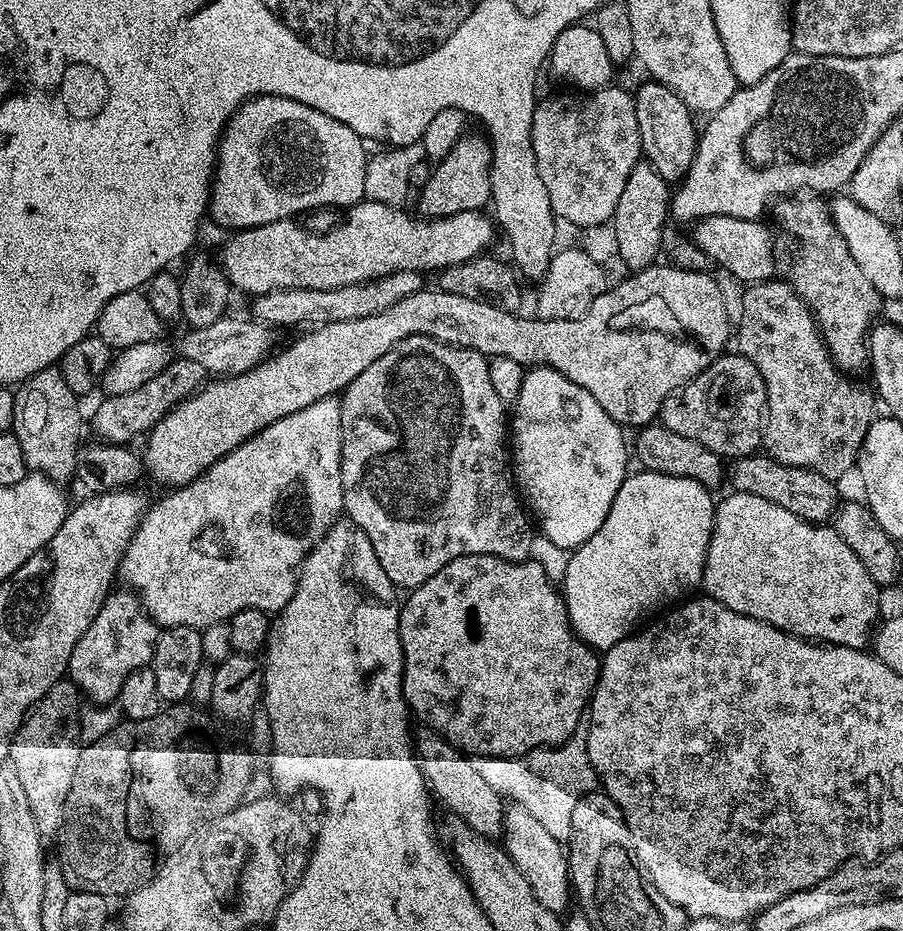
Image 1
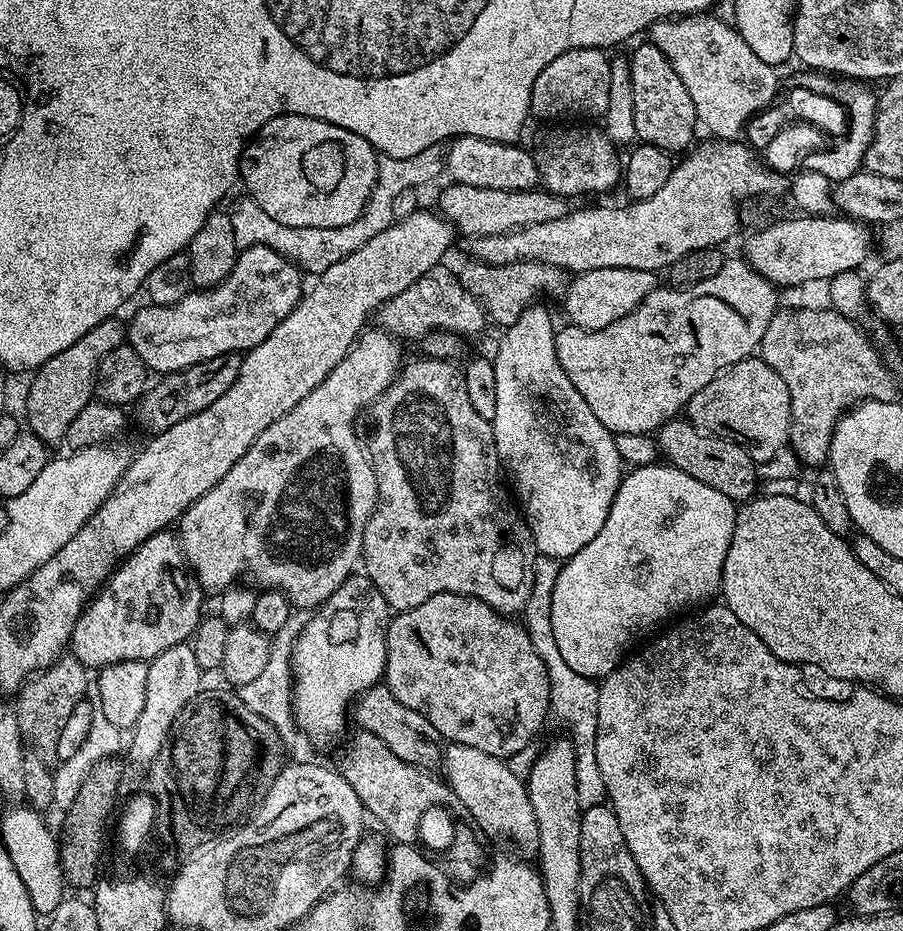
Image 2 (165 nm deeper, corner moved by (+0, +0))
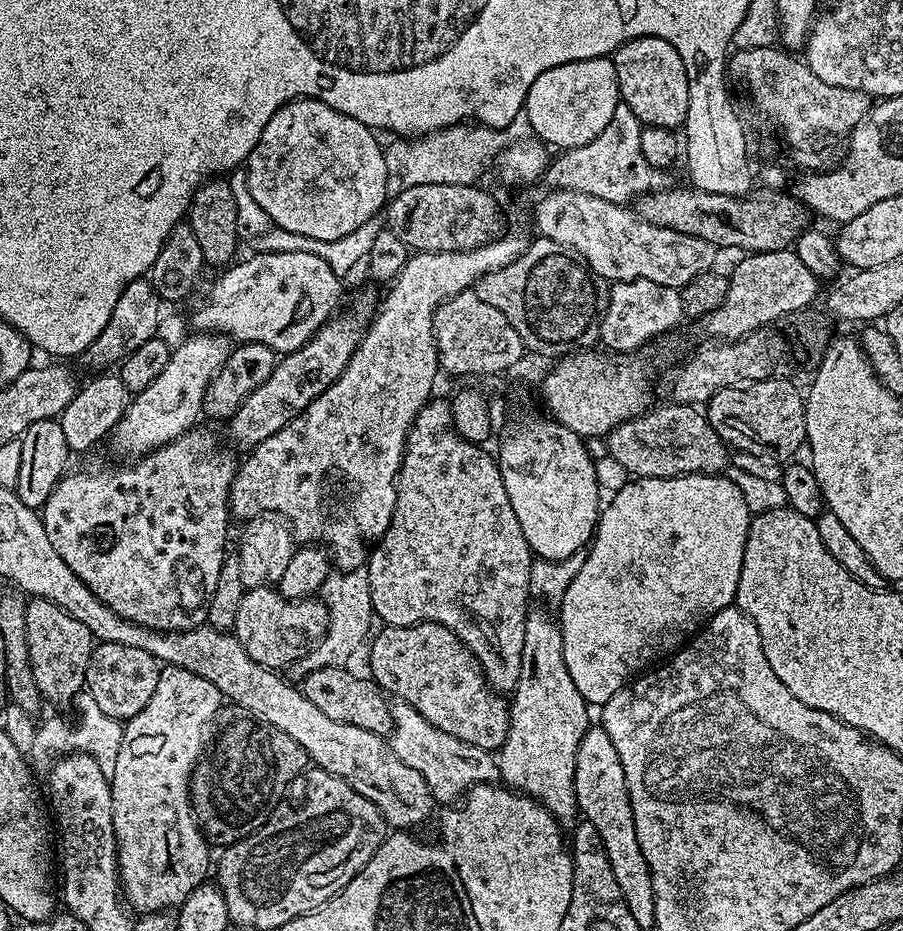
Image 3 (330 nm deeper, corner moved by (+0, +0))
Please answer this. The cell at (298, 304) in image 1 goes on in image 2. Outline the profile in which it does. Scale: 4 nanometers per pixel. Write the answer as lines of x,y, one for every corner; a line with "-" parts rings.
437,266
426,270
414,286
406,286
402,294
390,298
378,309
379,327
388,335
397,338
423,338
430,332
455,332
467,338
480,332
486,325
484,307
464,289
455,271

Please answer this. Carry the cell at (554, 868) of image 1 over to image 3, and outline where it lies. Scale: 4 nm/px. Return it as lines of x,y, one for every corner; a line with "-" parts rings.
396,702
391,705
394,727
390,737
392,753
406,766
418,770
426,778
426,786
433,801
456,802
473,784
492,782
498,776
498,760
489,749
470,746
450,734
435,728
430,721
423,720
419,712
408,704

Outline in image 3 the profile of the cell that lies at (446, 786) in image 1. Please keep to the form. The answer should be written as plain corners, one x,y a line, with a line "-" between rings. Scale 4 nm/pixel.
325,667
314,669
303,677
302,691
326,718
334,718
338,722
346,722
358,726
362,730
370,730
385,738
391,737
394,721
389,701
384,701
382,689
375,680
365,678
359,680
347,667

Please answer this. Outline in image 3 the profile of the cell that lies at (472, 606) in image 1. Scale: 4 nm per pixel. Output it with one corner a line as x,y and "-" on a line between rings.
411,624
409,628
393,628
391,626
381,627
381,632
376,632
370,640
370,651
367,653
368,664
372,667
370,672
371,679
375,680
380,685
385,693
393,692
396,698
399,698
403,703
408,704
414,711
419,712
423,720
428,720
438,730
442,730
446,734
450,734
454,738
458,738
462,742
470,742
470,746
478,746
489,750
499,749
504,742
504,733
508,731
508,717
510,715
510,704
507,699
503,700
503,695
497,694
490,687
487,680
484,679
484,671
480,668
480,661
477,660
474,653
469,648
464,647
464,643
457,638
456,633
452,632
446,626
441,624

